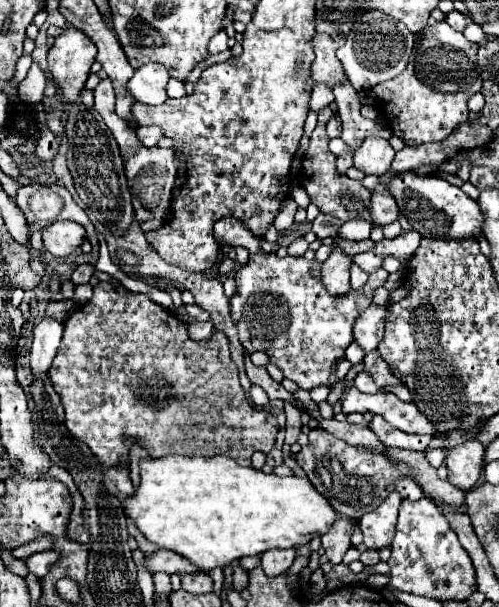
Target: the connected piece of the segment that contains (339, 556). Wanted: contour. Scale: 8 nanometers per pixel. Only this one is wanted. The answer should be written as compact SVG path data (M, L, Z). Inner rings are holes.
M337 518L333 528L325 536L321 536L321 544L323 544L325 556L327 556L327 560L331 564L339 564L343 560L343 554L351 546L351 534L353 534L355 524L357 524L355 520Z

